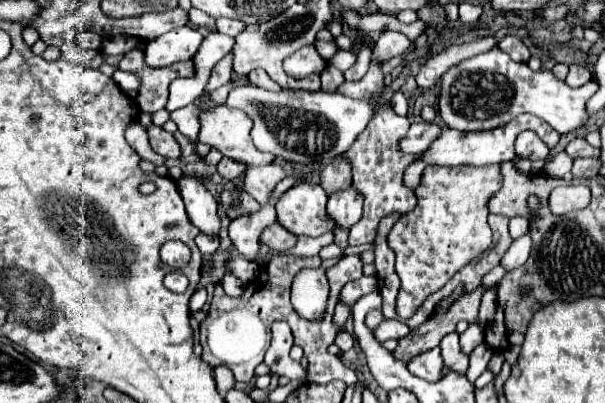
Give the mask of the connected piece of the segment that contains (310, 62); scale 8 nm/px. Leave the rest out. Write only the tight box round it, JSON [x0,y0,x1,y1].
[284,45,326,79]

